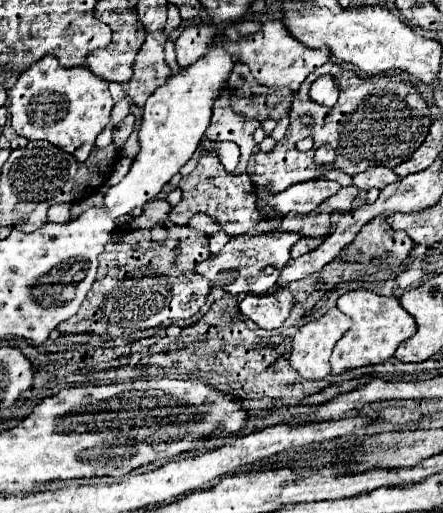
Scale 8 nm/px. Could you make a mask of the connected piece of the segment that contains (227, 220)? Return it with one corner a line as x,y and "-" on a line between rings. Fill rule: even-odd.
204,138
200,144
202,144
202,152
198,158
198,166
180,180
182,200
172,208
170,220
174,224
186,224
196,212
204,212
210,218
214,218
228,236
246,234
254,224
262,219
256,207
256,188
254,184
250,186
250,174
248,172
242,172
242,174
226,172
218,154
212,152
214,142
210,138

